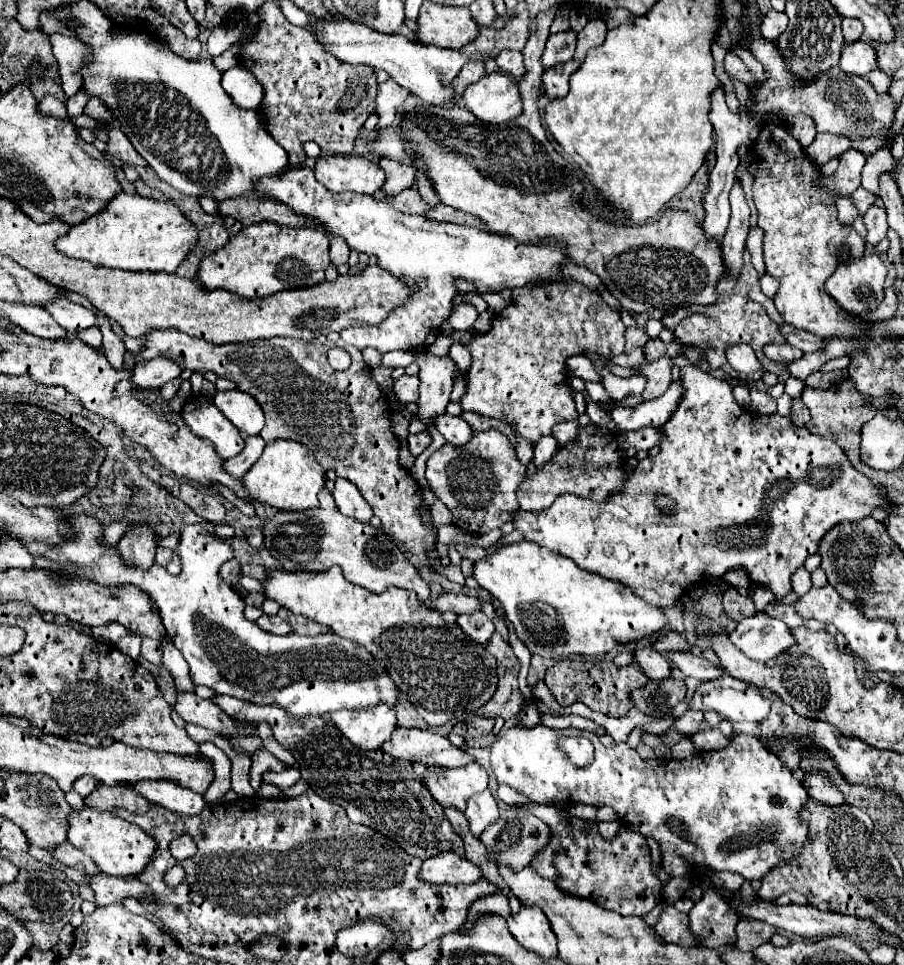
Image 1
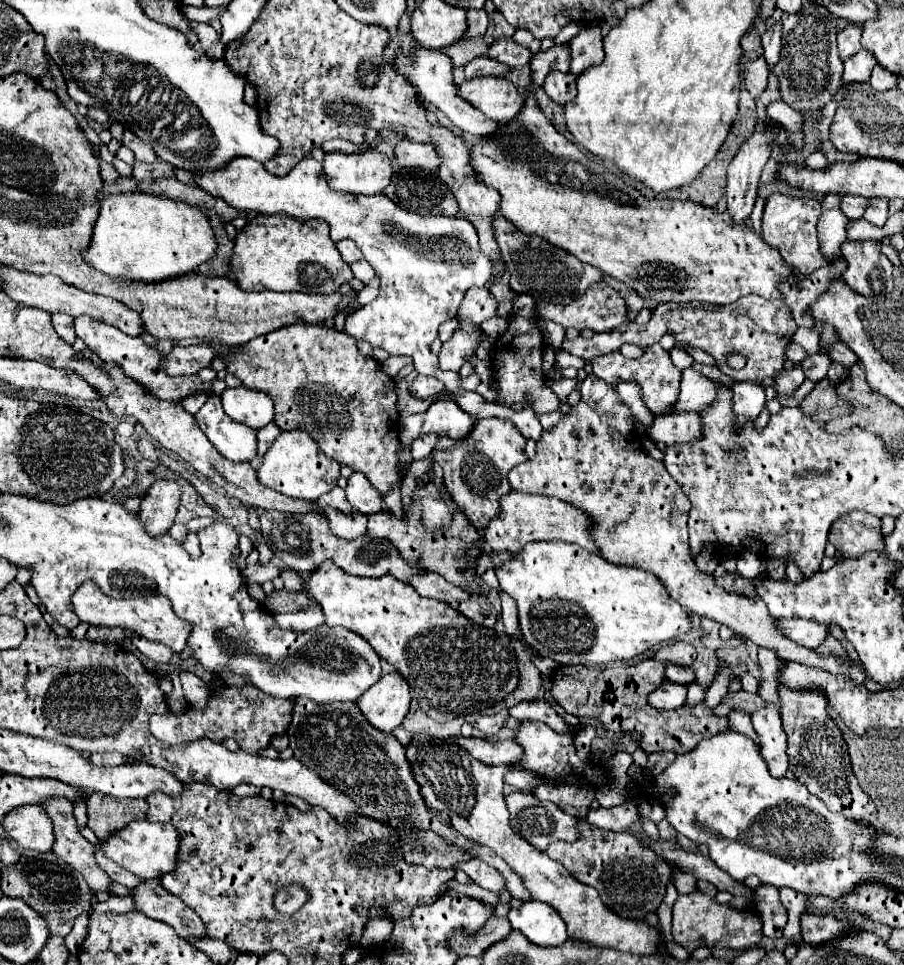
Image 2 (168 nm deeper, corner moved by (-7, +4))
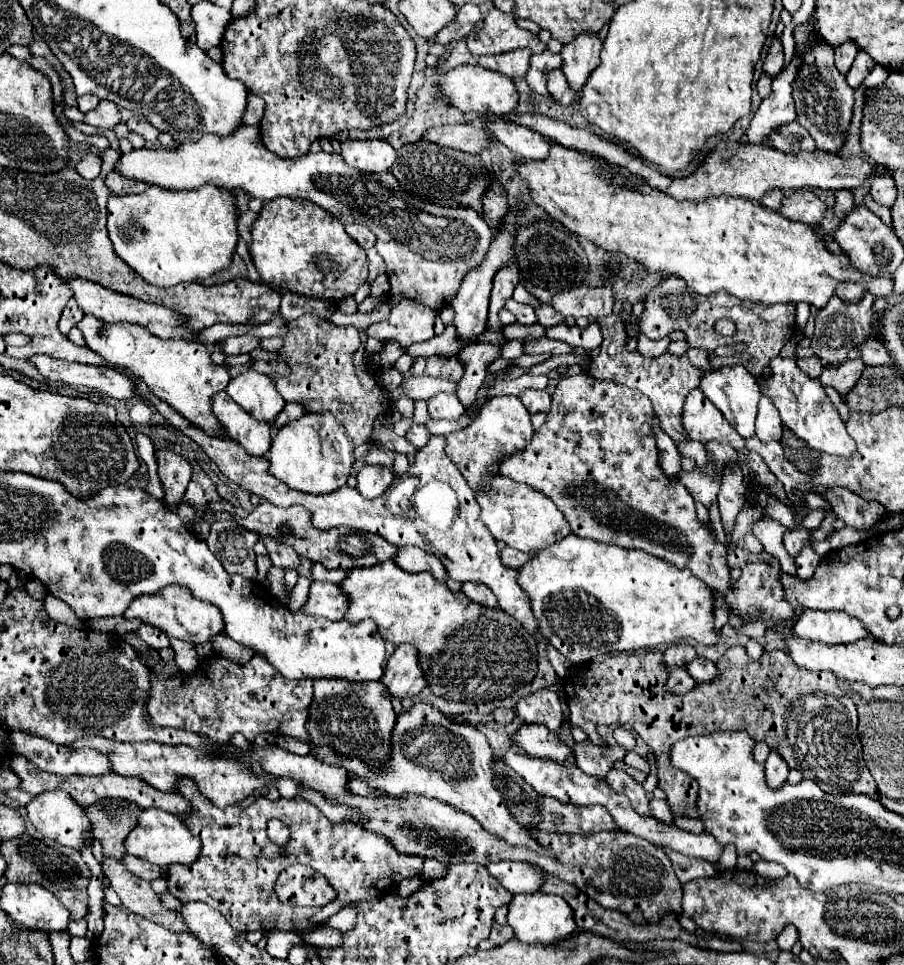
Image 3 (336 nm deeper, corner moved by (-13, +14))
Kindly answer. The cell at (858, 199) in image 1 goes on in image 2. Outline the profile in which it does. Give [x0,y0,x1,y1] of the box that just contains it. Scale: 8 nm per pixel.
[840,195,868,221]

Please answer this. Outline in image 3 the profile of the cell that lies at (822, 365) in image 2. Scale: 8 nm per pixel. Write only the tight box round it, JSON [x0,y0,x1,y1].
[798,355,822,377]

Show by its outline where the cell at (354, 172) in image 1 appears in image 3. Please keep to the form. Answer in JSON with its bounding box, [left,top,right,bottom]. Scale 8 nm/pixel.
[342,139,396,173]

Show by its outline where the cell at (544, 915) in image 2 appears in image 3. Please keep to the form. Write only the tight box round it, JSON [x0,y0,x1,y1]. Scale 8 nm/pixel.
[508,893,576,945]

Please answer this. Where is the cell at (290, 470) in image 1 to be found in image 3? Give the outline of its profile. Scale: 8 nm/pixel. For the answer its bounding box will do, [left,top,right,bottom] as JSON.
[268,413,354,493]

